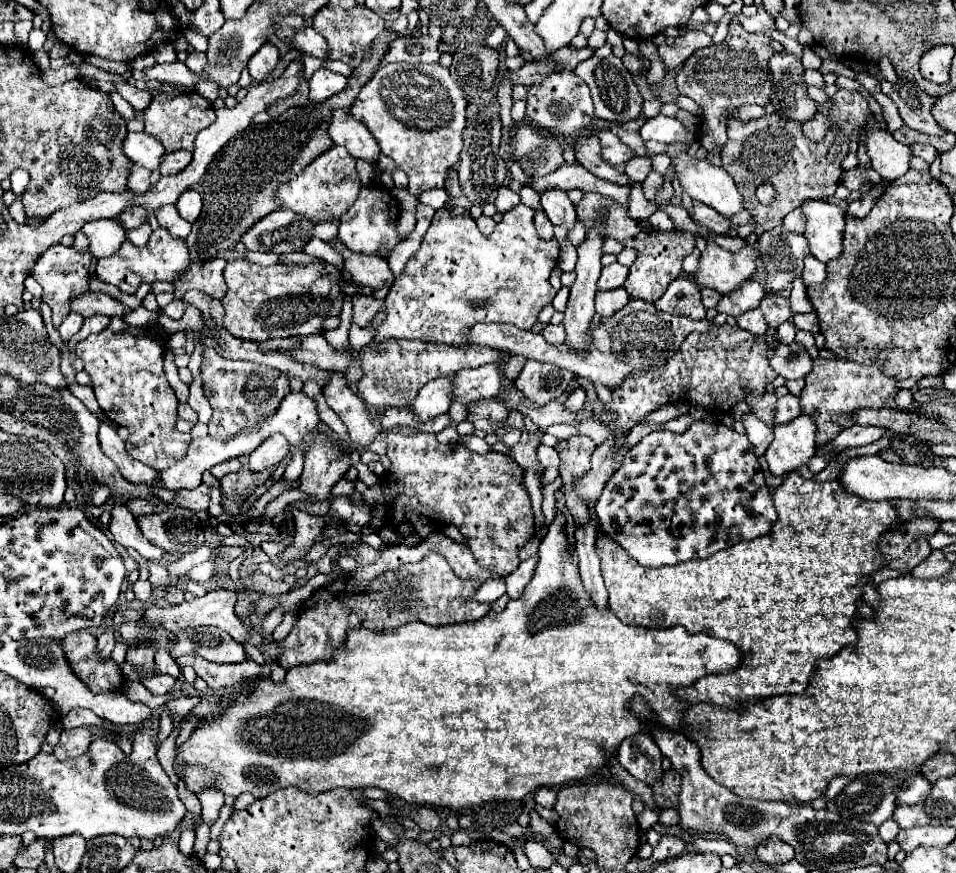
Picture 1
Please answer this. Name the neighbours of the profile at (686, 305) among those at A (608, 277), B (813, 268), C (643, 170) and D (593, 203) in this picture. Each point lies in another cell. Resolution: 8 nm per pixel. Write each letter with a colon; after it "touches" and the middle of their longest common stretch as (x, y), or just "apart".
A: apart
B: apart
C: apart
D: touches (667, 287)

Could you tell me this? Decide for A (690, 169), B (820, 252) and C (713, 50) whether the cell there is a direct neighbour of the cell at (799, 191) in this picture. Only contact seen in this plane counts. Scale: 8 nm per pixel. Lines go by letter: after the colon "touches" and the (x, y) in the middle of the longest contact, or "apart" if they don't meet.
A: touches (734, 184)
B: touches (813, 199)
C: touches (726, 131)

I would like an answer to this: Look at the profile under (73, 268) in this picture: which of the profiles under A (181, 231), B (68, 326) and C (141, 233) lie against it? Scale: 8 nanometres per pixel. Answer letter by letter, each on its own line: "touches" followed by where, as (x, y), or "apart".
A: apart
B: touches (64, 319)
C: apart

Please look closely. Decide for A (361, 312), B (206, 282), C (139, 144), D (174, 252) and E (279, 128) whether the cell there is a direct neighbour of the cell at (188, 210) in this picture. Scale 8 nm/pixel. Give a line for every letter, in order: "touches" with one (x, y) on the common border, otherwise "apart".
A: apart
B: apart
C: apart
D: apart
E: touches (200, 211)

